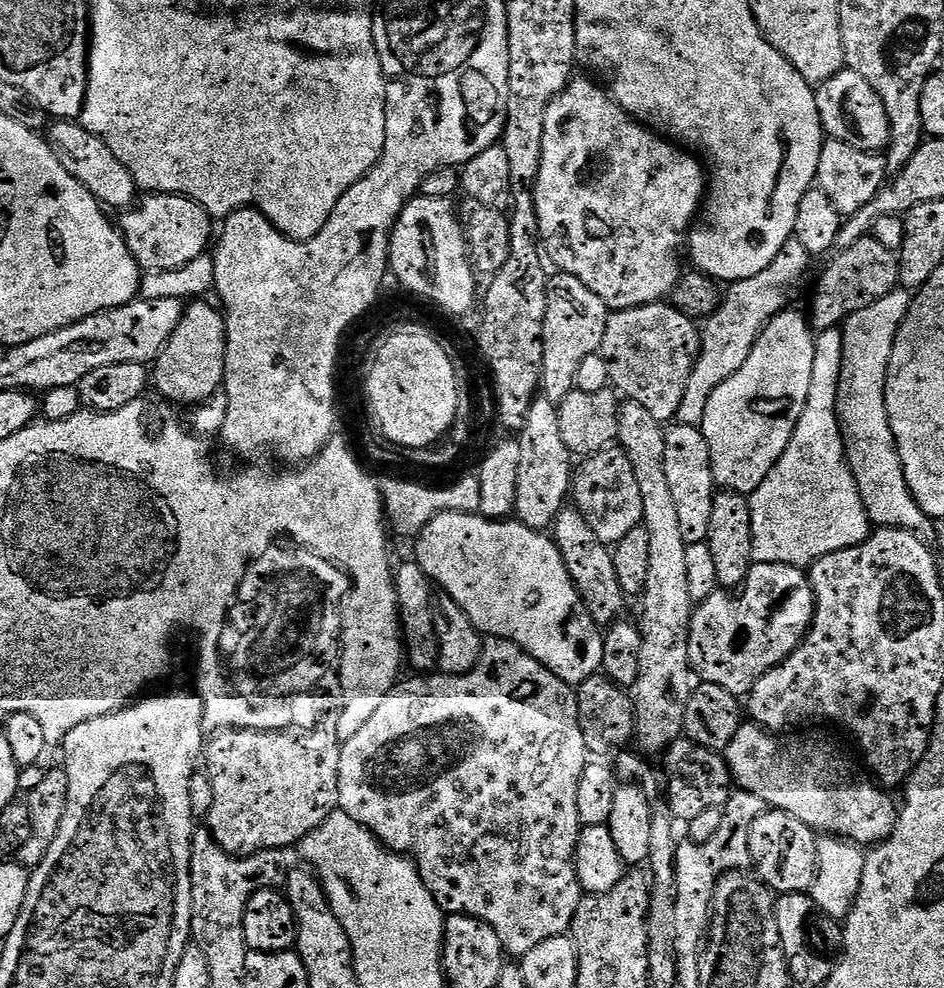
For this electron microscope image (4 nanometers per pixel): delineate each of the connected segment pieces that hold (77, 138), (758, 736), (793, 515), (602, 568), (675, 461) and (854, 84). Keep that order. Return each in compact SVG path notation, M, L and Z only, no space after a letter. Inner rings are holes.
M79 122L53 123L47 129L46 139L51 144L58 162L62 162L68 173L78 178L78 182L82 182L82 186L86 186L86 190L90 190L90 194L94 194L94 198L100 201L101 205L109 209L128 210L137 203L138 189L130 170L126 170L126 166L122 166L122 162L114 158L106 142L98 139L93 132L87 132Z
M754 722L741 723L738 733L724 751L725 763L731 779L741 789L754 793L760 800L779 811L794 814L820 834L827 834L858 846L875 846L888 839L896 826L897 805L888 798L879 785L868 782L838 782L836 764L824 748L813 751L792 748L776 755L776 739L771 733Z
M839 327L826 329L816 336L814 370L810 373L810 394L806 394L806 410L794 426L794 434L774 470L750 493L752 511L752 559L757 564L794 564L808 566L824 556L861 544L870 535L868 509L864 507L855 475L845 456L839 418L833 414L838 406L839 376L843 364L843 334Z
M575 507L564 508L552 528L553 531L556 530L554 539L557 548L564 556L564 565L572 575L572 581L575 582L592 619L600 626L608 626L619 621L625 615L623 612L626 595L618 582L618 570L613 549L596 539L594 530L588 526L588 522Z
M673 423L664 433L665 440L665 474L673 494L675 509L678 510L679 525L682 526L682 538L687 545L705 543L708 538L708 527L714 481L710 450L703 432L694 424Z
M842 70L819 85L816 101L820 119L824 121L825 133L838 142L846 142L863 152L879 153L880 148L890 144L890 121L883 104L880 103L874 86L862 78L862 74Z

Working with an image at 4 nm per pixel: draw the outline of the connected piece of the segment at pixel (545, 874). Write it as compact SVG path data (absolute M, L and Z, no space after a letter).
M499 638L489 639L481 647L476 667L466 674L432 674L427 678L429 680L414 681L408 692L396 690L385 696L362 730L342 744L338 762L338 808L367 828L388 851L411 859L441 912L473 916L481 924L488 924L498 934L505 953L519 958L538 942L565 935L571 929L572 919L580 905L582 889L576 877L576 843L582 827L578 814L578 782L582 770L590 763L590 753L578 718L576 693L573 685L542 666L513 640Z

